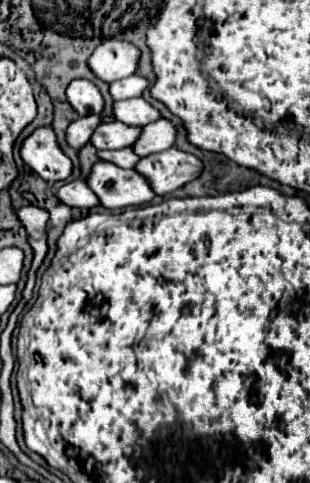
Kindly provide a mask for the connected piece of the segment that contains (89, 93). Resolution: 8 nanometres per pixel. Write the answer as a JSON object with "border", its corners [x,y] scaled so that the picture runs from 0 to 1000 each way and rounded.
{"border":[[[232,166],[213,182],[213,207],[258,240],[323,236],[335,224],[329,195],[290,166]]]}

